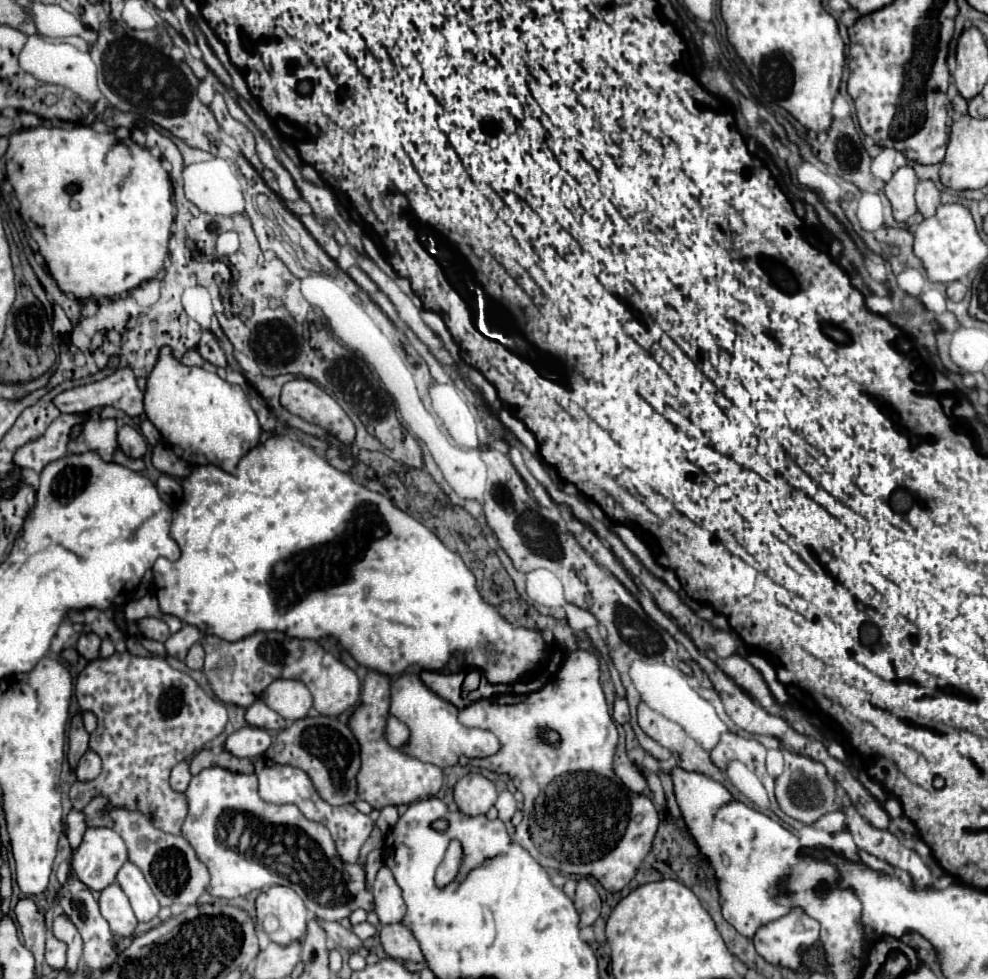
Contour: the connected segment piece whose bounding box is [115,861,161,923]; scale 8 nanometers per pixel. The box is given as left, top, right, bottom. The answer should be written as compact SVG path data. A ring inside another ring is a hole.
M123 863L123 867L117 873L119 887L125 891L125 895L131 901L131 907L135 911L135 917L139 923L149 923L157 917L159 913L159 901L155 899L155 895L151 893L143 873L133 865L133 863Z

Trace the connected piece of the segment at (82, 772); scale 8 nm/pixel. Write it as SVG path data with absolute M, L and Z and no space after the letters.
M87 749L87 753L81 757L75 769L75 775L81 781L89 781L89 779L95 779L99 773L101 773L101 757L95 751Z

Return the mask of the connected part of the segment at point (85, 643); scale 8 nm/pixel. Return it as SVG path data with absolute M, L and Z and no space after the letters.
M93 633L89 635L81 635L77 641L77 651L79 655L83 655L87 661L99 659L99 647L101 647L101 639Z

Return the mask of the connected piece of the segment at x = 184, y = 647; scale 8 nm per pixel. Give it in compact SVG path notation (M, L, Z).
M183 625L177 633L173 633L173 635L165 641L165 649L167 649L167 653L169 653L171 657L183 661L185 655L187 655L187 651L189 651L189 647L191 647L193 643L197 643L199 637L201 637L201 631L199 631L195 625Z

